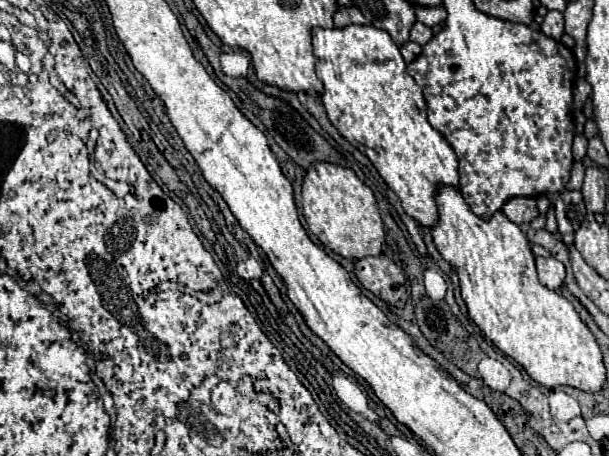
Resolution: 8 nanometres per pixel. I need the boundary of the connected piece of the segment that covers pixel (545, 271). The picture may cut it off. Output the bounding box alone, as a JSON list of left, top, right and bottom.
[535,256,565,292]

